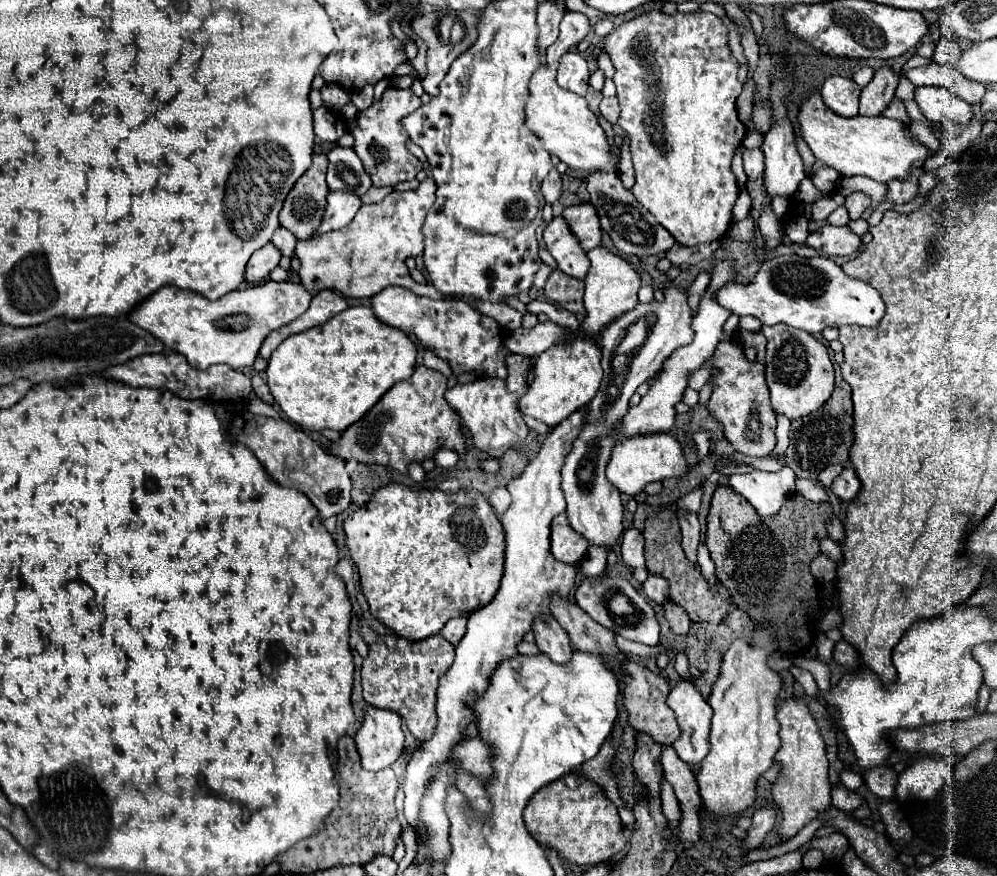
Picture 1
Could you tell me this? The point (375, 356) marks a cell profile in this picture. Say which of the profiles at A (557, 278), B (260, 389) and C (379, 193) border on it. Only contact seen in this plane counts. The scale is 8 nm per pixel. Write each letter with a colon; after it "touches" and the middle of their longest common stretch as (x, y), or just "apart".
A: apart
B: touches (268, 387)
C: apart

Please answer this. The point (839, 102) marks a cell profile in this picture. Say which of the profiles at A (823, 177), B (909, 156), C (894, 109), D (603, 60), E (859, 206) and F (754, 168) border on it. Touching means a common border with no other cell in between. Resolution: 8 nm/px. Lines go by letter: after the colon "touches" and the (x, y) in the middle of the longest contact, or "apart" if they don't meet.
A: apart
B: touches (832, 109)
C: apart
D: apart
E: apart
F: apart

